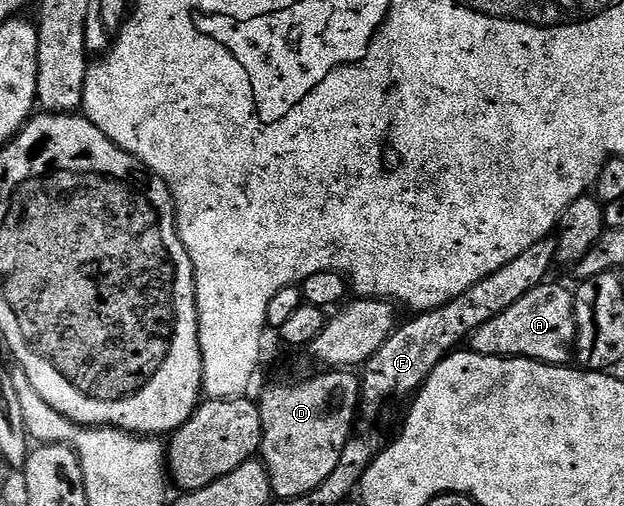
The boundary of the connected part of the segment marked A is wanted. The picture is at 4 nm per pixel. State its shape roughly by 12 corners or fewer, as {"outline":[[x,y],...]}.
{"outline":[[543,284],[468,339],[484,356],[565,366],[574,295]]}

